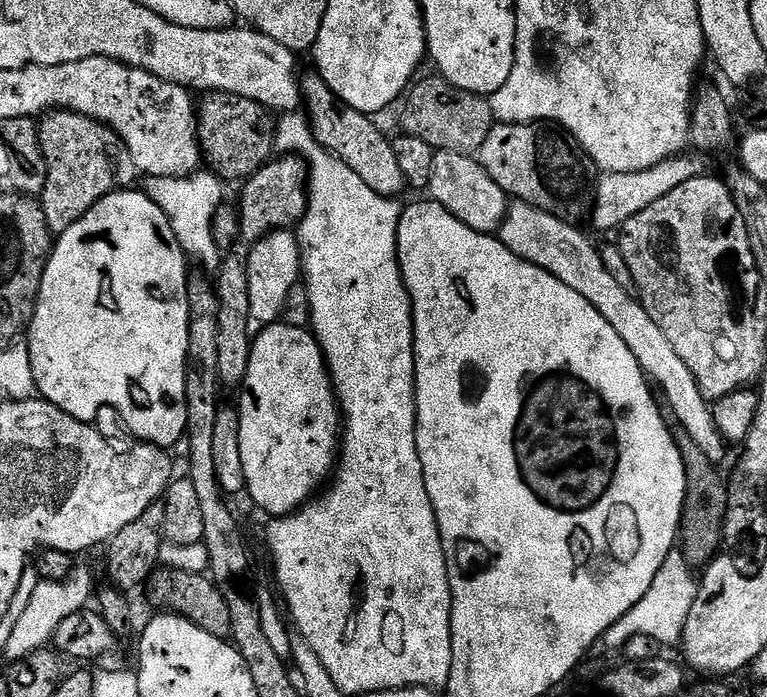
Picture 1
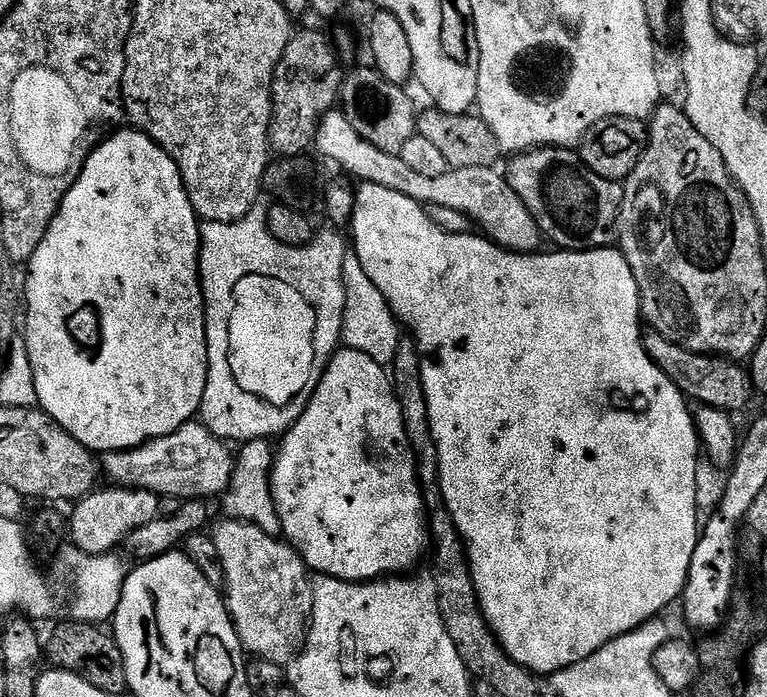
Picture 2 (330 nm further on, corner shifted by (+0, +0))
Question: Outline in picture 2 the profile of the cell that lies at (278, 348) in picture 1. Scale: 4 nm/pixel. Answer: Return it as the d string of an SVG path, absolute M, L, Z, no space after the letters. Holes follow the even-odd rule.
M341 347L332 356L328 368L324 371L322 382L312 395L308 409L296 419L293 428L288 429L283 437L284 445L280 448L280 457L276 460L276 468L271 469L272 494L276 497L276 509L280 514L280 531L283 539L299 552L305 564L313 573L329 580L345 580L347 584L363 584L376 582L381 578L392 578L404 574L420 560L424 552L424 536L426 537L426 507L424 491L417 475L416 452L407 437L406 422L403 421L403 406L397 396L393 377L385 365L374 362L370 354L362 354L362 350Z

